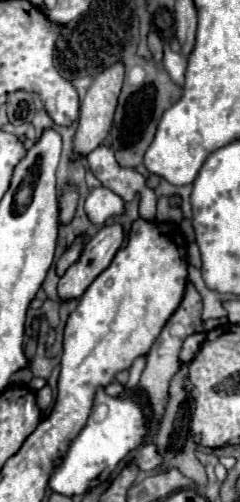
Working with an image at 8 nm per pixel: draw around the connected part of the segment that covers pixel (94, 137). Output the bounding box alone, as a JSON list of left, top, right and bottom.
[72,63,124,157]

